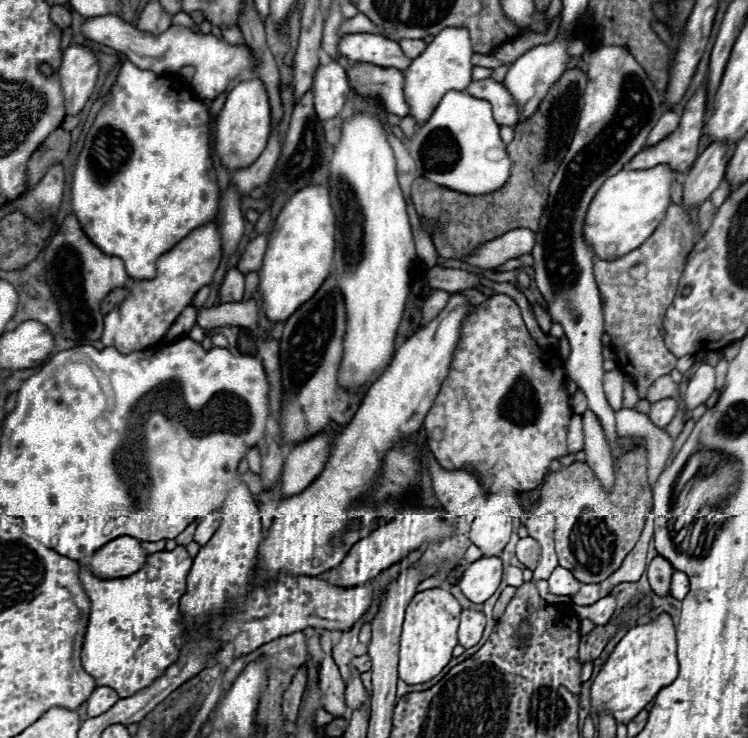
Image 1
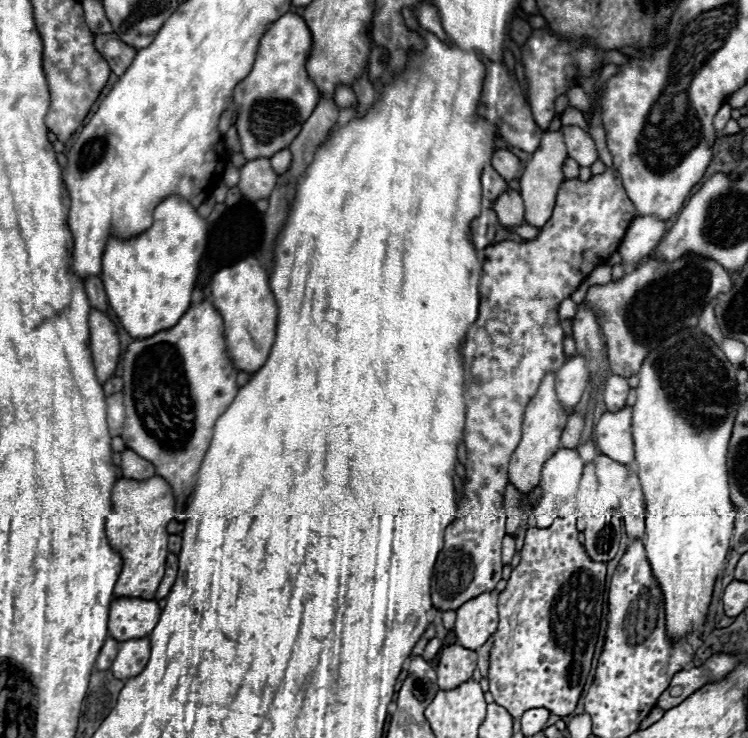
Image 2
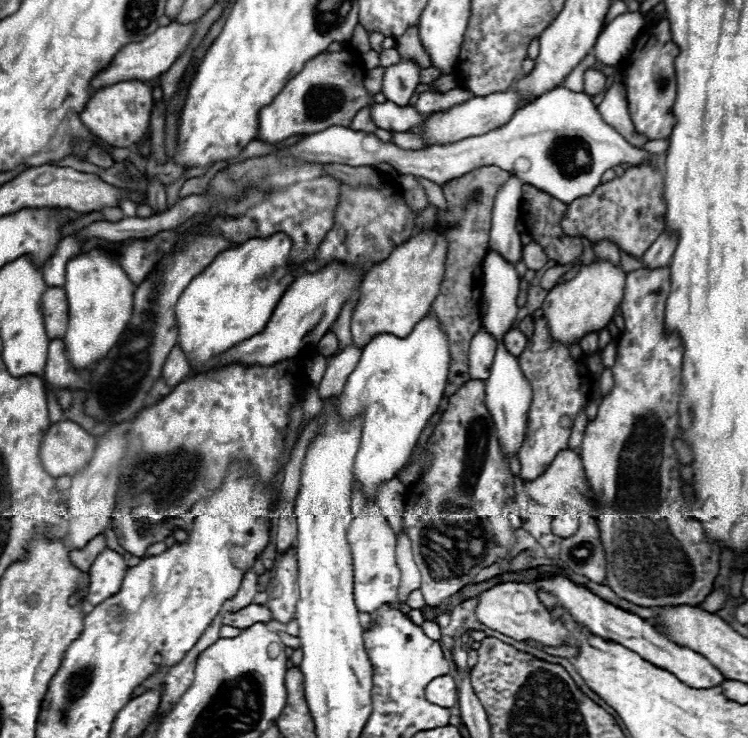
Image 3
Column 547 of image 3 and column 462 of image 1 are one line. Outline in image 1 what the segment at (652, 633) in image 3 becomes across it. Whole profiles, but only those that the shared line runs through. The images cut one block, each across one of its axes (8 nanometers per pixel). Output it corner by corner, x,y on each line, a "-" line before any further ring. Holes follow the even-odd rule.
484,556
476,562
472,562
462,580
458,582
458,586
462,588
464,596
474,602
474,604
482,604
484,600
488,600
496,588
500,586
502,580
502,560
498,556

